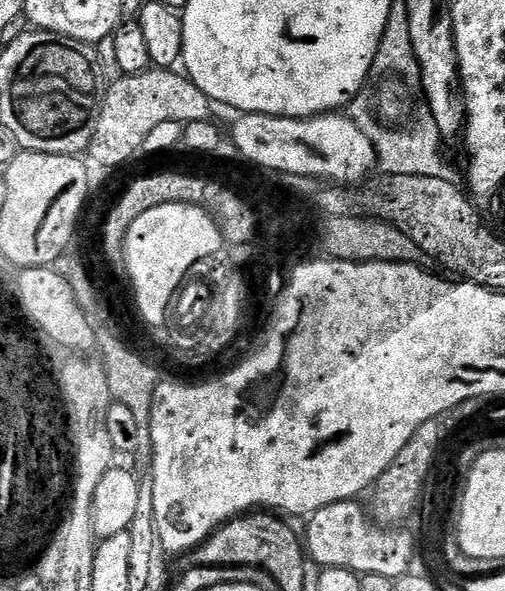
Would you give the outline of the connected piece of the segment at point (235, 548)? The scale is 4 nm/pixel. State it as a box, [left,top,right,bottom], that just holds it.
[175,510,306,574]

